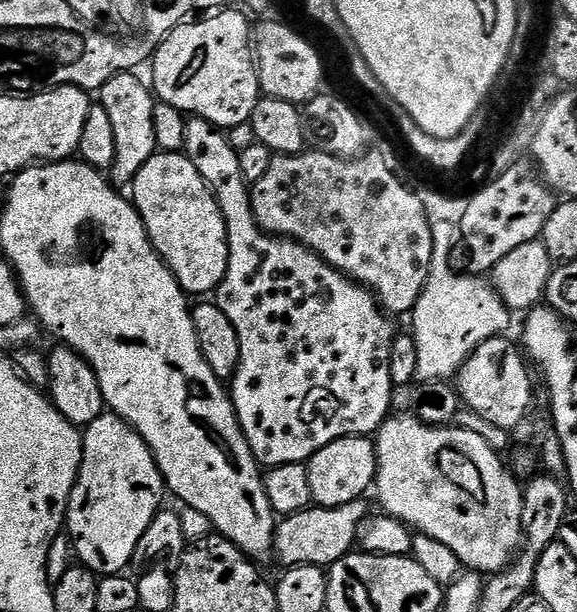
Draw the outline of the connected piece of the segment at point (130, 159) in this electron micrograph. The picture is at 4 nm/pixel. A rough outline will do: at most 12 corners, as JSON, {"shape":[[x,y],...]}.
{"shape":[[134,72],[98,90],[117,155],[114,184],[130,186],[157,152],[152,90]]}

